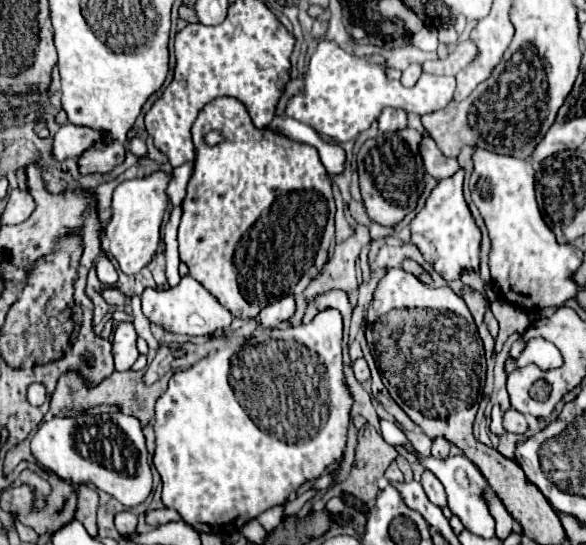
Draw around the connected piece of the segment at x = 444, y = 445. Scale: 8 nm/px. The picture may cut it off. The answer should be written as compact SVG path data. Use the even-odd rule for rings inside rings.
M436 437L436 439L432 441L432 455L434 455L436 459L446 459L448 453L450 453L450 443L448 443L444 437Z

